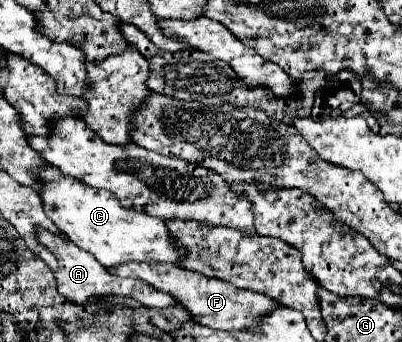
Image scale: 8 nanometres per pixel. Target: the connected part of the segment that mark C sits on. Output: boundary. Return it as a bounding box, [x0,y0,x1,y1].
[36,166,180,268]

